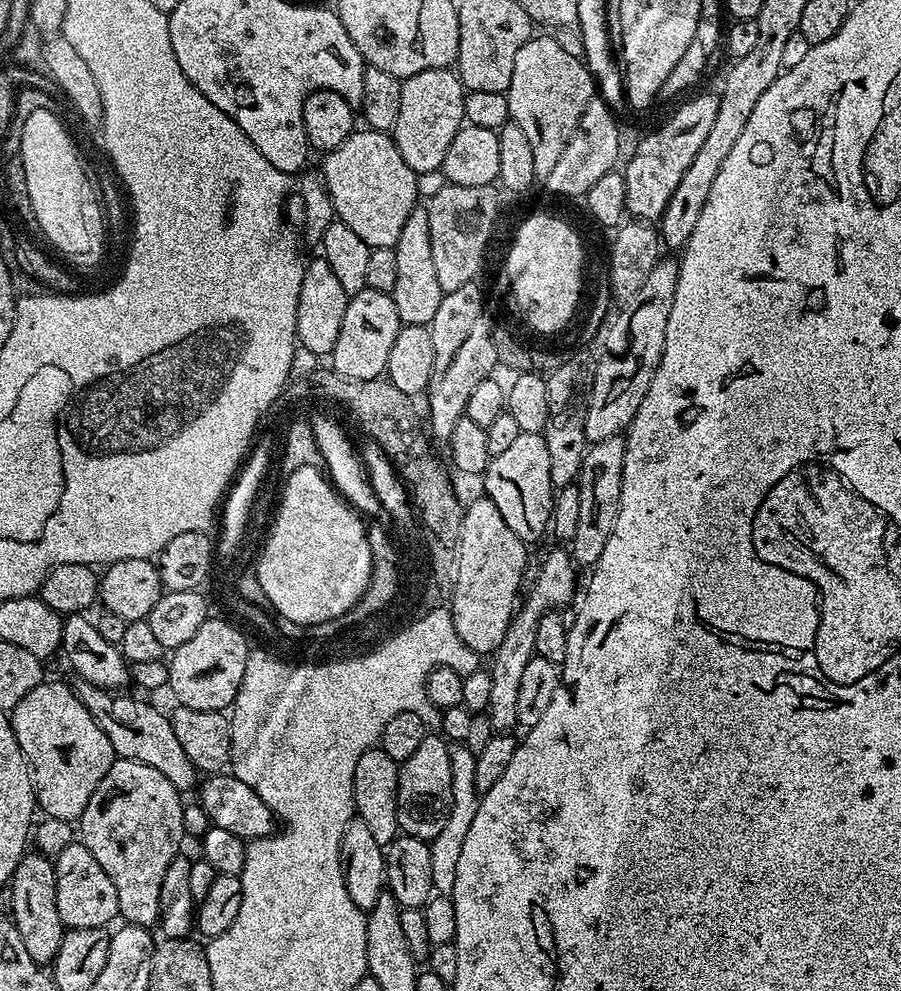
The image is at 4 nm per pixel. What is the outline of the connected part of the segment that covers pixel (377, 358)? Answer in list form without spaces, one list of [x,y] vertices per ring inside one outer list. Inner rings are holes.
[[[366,287],[358,294],[349,296],[346,314],[342,314],[342,330],[338,330],[338,342],[334,342],[334,350],[330,353],[331,371],[351,380],[375,380],[383,377],[390,358],[390,346],[394,346],[394,338],[398,338],[401,327],[398,310],[389,293]]]

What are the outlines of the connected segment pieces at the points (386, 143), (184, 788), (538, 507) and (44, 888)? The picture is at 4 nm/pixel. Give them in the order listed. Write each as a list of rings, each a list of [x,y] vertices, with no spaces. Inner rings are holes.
[[[353,130],[342,143],[323,157],[324,172],[322,179],[324,189],[330,194],[332,211],[335,219],[341,220],[362,242],[366,242],[368,247],[374,248],[395,248],[398,234],[402,232],[402,226],[406,222],[409,212],[417,205],[416,200],[416,180],[417,173],[402,162],[402,156],[398,154],[396,143],[392,141],[391,135],[384,130]]]
[[[77,679],[77,684],[74,684],[74,691],[77,696],[79,696],[80,701],[86,706],[86,710],[90,710],[90,714],[92,717],[98,722],[98,726],[102,726],[102,730],[106,734],[106,738],[110,738],[110,742],[112,743],[112,749],[116,751],[117,757],[121,760],[137,760],[138,762],[142,762],[143,764],[149,764],[150,766],[154,766],[154,770],[158,770],[158,774],[166,774],[166,778],[170,778],[170,782],[178,789],[178,791],[182,794],[188,794],[188,791],[195,789],[198,784],[198,773],[194,765],[190,762],[190,758],[186,758],[186,750],[182,750],[182,746],[178,743],[178,738],[174,734],[174,726],[172,725],[171,719],[167,715],[164,716],[159,712],[158,709],[155,708],[152,704],[147,704],[144,700],[135,700],[132,696],[120,696],[124,694],[117,694],[115,691],[109,690],[107,688],[99,688],[98,686],[94,686],[89,682],[89,680]]]
[[[520,431],[518,438],[514,438],[514,442],[503,454],[489,459],[488,466],[482,473],[482,479],[484,479],[483,495],[492,500],[494,506],[498,506],[498,514],[506,518],[506,526],[510,526],[510,530],[514,530],[514,534],[518,534],[518,538],[523,540],[525,545],[532,546],[543,532],[549,531],[552,523],[554,489],[550,482],[550,454],[546,450],[546,442],[541,433]]]
[[[29,851],[20,857],[10,881],[11,888],[12,909],[10,909],[10,915],[16,924],[18,934],[22,934],[22,943],[26,945],[30,958],[34,958],[36,964],[51,965],[62,946],[62,938],[66,931],[62,918],[58,914],[55,863],[39,851]]]

